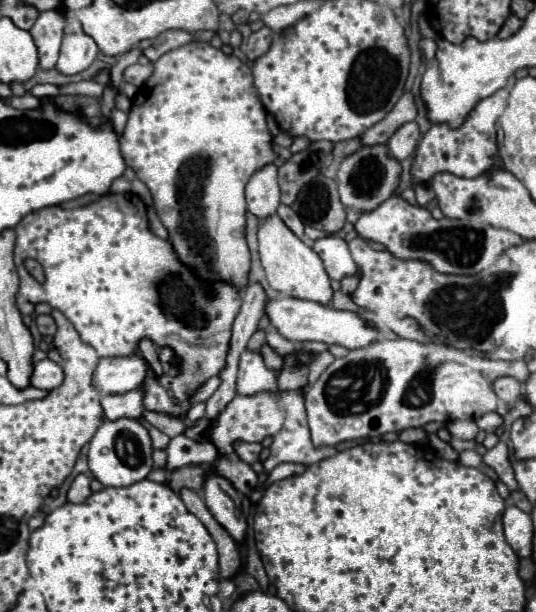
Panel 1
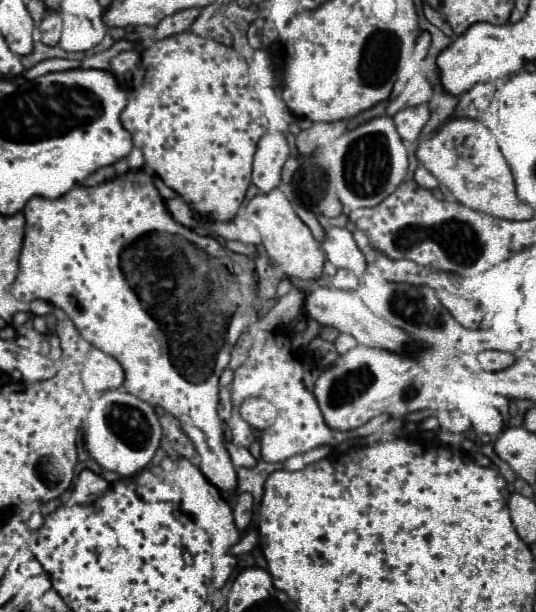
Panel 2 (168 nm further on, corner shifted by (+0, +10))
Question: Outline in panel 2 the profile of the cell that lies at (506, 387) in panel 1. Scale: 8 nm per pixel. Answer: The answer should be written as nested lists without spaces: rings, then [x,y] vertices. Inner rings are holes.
[[[485,350],[477,358],[485,372],[501,372],[501,370],[513,366],[513,362],[515,362],[511,352],[499,352],[499,350]]]

